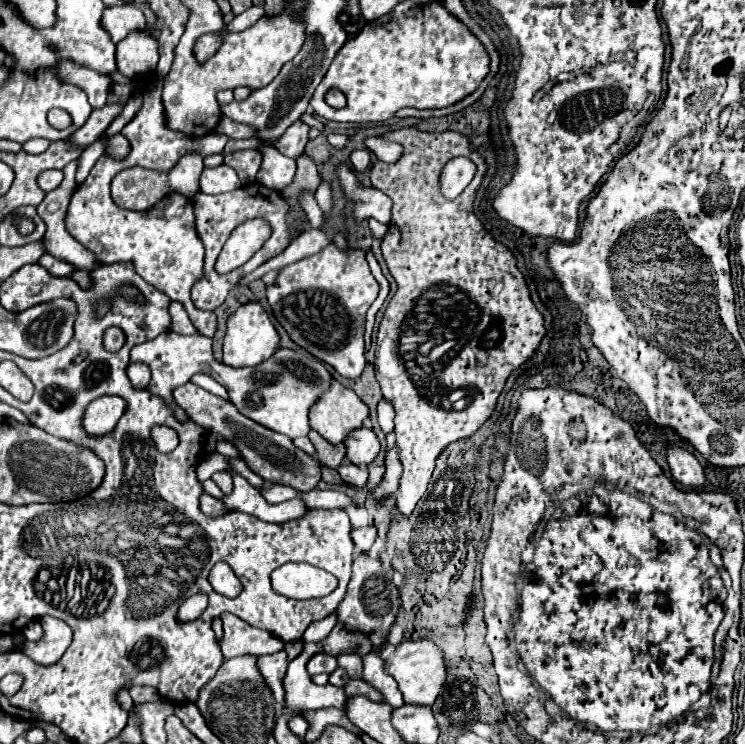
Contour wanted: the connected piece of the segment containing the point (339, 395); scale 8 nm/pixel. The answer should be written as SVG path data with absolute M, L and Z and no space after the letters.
M332 380L332 388L312 408L312 428L332 444L342 444L352 430L364 426L368 416L370 410L356 392Z

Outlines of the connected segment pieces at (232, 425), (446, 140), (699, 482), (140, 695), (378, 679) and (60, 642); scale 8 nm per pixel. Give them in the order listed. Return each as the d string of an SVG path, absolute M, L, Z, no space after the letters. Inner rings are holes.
M192 382L174 388L172 398L196 424L204 426L208 432L222 434L228 442L232 442L240 450L240 454L242 454L244 462L250 466L250 470L258 472L258 476L262 476L266 482L292 486L298 492L310 492L320 482L320 466L312 456L298 450L288 436L276 434L276 432L256 424L254 420L244 418L232 402L226 402L226 400L214 396Z
M416 128L396 130L384 138L400 142L404 146L404 154L394 164L376 162L370 172L372 186L388 194L394 202L390 230L382 240L382 254L390 274L398 282L398 292L390 300L378 332L376 378L380 382L382 396L390 400L396 410L394 430L404 466L396 504L400 512L412 512L414 504L428 488L436 458L448 444L472 436L492 416L508 376L536 354L546 328L542 314L530 298L526 278L516 266L514 254L504 244L496 242L484 228L482 220L474 214L474 198L488 164L476 150L470 148L470 140L460 132L422 132ZM454 156L470 156L470 160L478 164L478 172L464 194L454 200L446 200L440 192L440 174L446 162ZM428 340L438 342L432 348L430 358L444 358L446 350L442 344L452 342L452 366L414 366L414 358L420 354L418 348ZM454 390L468 390L468 398L462 398L464 402L460 404L452 404L448 396Z
M680 446L668 448L668 464L676 482L684 486L692 486L692 488L700 488L706 484L702 464Z
M132 688L130 696L132 696L134 704L142 704L142 702L154 702L154 700L158 700L158 698L160 698L160 696L158 696L158 692L156 692L154 688Z
M372 652L364 658L364 680L384 694L384 702L392 704L394 708L404 704L402 694L396 686L396 680L390 674L386 674L384 660L376 652Z
M51 616L42 617L40 623L44 636L38 642L26 642L22 652L40 664L52 664L60 660L64 650L70 646L72 630L64 621Z

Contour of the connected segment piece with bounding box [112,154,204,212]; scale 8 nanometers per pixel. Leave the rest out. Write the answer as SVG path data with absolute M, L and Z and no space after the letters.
M186 154L182 156L176 166L172 166L166 172L158 172L158 170L148 170L148 168L126 168L124 172L118 172L116 178L112 180L112 198L116 204L120 204L120 208L128 208L128 210L148 210L154 204L158 204L162 198L166 198L172 192L178 192L186 198L192 198L198 194L198 178L204 170L204 158L200 154Z

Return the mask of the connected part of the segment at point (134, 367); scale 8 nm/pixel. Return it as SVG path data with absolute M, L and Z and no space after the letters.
M134 362L128 366L128 376L136 388L146 388L150 382L150 368L144 362Z

